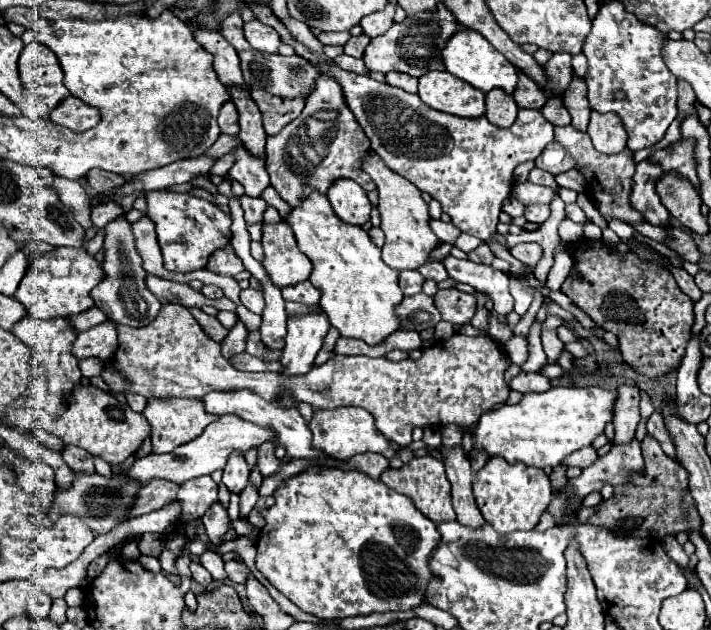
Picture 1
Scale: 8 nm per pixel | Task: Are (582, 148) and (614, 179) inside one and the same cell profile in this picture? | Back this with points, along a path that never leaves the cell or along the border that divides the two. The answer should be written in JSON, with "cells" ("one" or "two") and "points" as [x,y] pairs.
{"cells":"one","points":[[596,168]]}

